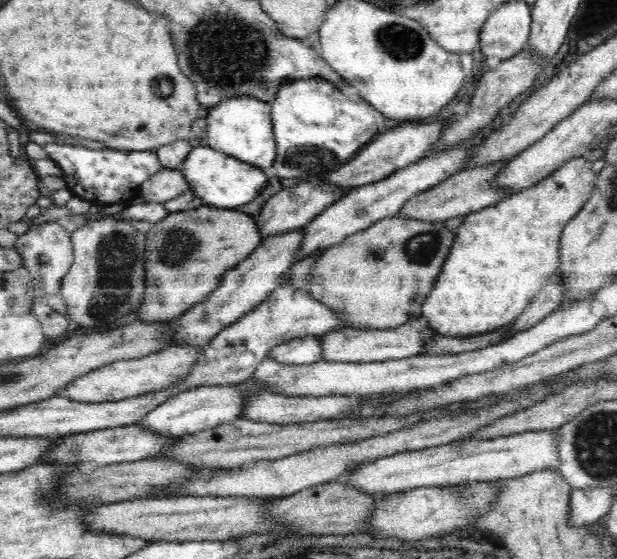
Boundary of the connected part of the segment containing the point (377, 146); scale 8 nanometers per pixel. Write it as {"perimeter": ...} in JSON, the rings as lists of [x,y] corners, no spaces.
{"perimeter":[[[446,121],[423,124],[402,122],[399,126],[391,126],[381,131],[370,143],[361,148],[354,158],[349,158],[338,170],[329,172],[323,181],[337,185],[343,190],[353,190],[353,188],[383,180],[386,176],[423,159],[431,152],[439,142],[445,124]]]}

